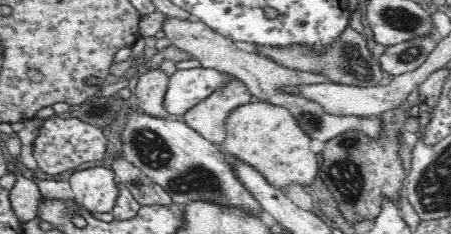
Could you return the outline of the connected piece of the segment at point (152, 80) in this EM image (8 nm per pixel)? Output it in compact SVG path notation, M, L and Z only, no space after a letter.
M160 68L142 69L135 87L141 111L159 118L171 118L163 108L163 94L170 77Z

